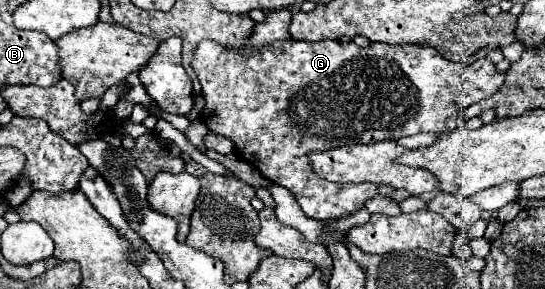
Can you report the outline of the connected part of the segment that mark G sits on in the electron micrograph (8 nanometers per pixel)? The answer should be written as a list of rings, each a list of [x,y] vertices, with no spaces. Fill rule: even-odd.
[[[203,40],[193,50],[191,66],[203,86],[203,98],[207,102],[203,118],[207,128],[215,134],[227,136],[235,144],[239,158],[253,164],[267,180],[287,188],[299,202],[301,210],[315,220],[343,218],[361,210],[365,202],[377,194],[377,186],[367,182],[335,184],[321,180],[313,174],[307,152],[329,150],[355,142],[369,144],[379,140],[395,140],[419,132],[451,132],[457,128],[463,108],[493,96],[505,80],[505,74],[499,72],[487,58],[477,60],[471,66],[461,66],[445,60],[431,46],[383,42],[373,42],[369,48],[359,48],[353,42],[345,44],[337,40],[279,40],[259,52],[253,52],[251,56],[241,56],[237,50]]]

